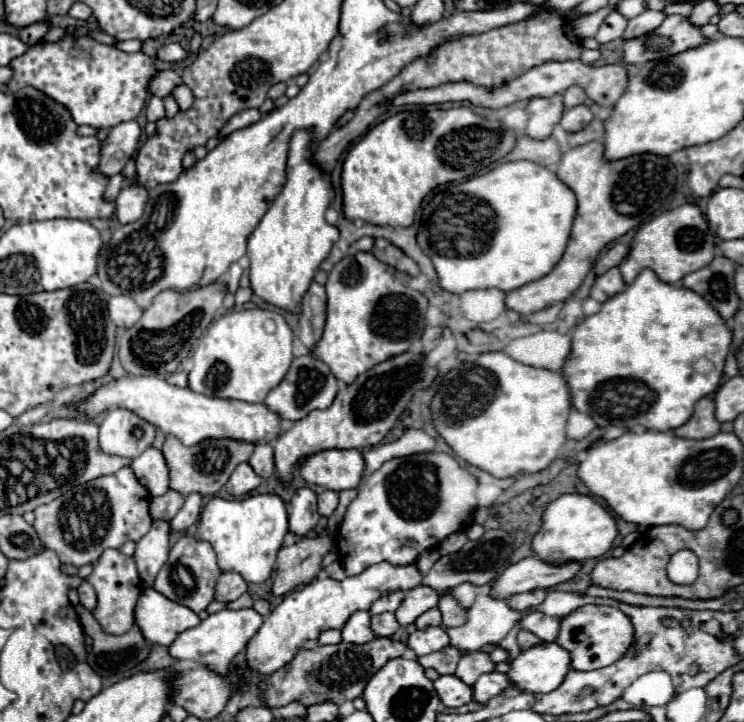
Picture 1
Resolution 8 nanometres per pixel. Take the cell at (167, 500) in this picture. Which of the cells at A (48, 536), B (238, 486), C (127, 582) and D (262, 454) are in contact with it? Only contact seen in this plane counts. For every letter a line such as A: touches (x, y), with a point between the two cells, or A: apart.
A: touches (148, 509)
B: apart
C: apart
D: apart

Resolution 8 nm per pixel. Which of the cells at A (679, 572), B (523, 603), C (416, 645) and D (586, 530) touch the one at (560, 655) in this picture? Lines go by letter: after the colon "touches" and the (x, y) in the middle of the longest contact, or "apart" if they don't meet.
A: apart
B: apart
C: apart
D: apart

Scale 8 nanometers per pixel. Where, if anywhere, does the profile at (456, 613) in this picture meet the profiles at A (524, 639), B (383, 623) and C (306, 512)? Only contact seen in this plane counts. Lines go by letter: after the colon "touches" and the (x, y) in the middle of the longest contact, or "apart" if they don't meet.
A: apart
B: apart
C: apart

